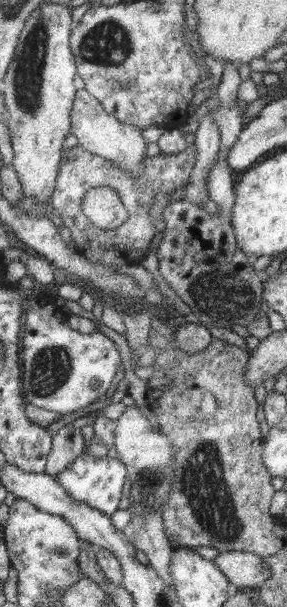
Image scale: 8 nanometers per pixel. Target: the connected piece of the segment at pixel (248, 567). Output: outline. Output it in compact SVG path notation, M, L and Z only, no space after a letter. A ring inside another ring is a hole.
M249 551L219 553L213 562L229 578L233 589L257 587L270 577L269 569L264 566L264 557Z

